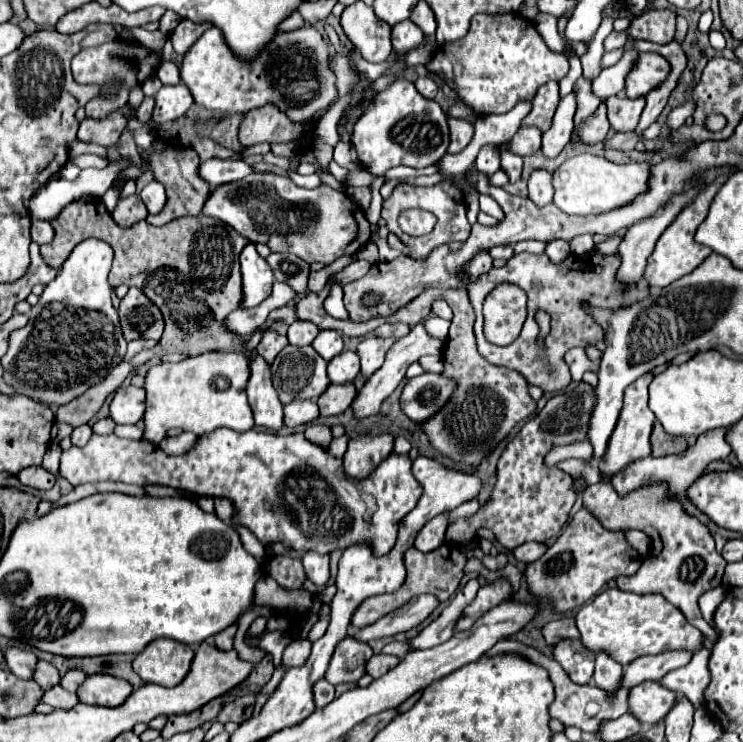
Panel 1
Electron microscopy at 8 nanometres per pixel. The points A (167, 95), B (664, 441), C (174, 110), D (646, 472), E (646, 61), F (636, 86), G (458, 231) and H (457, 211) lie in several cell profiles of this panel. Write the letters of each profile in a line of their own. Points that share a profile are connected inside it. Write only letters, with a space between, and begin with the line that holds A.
A C
B
D
E F
G H

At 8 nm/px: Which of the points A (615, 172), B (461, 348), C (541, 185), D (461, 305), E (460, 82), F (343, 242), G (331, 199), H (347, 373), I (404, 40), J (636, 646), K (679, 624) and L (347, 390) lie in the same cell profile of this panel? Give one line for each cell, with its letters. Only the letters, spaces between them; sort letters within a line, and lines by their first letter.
A
B D
C
E
F G
H
I
J K
L

